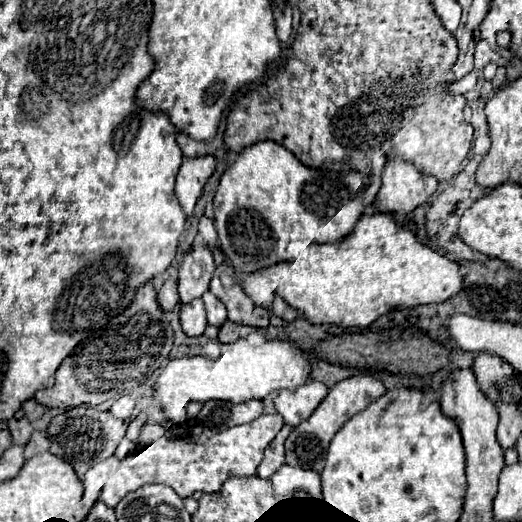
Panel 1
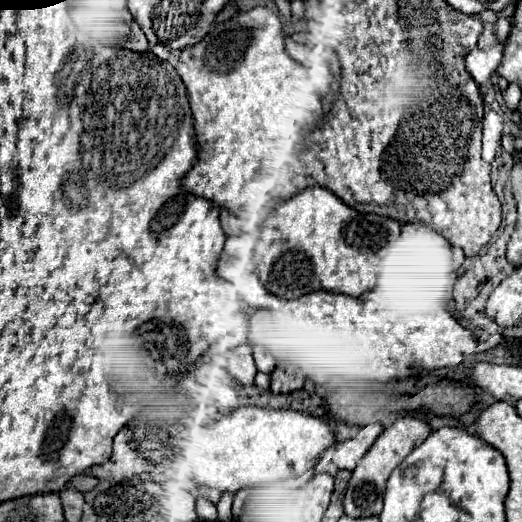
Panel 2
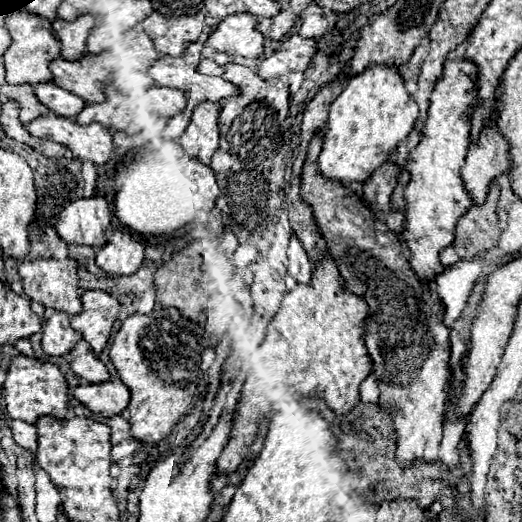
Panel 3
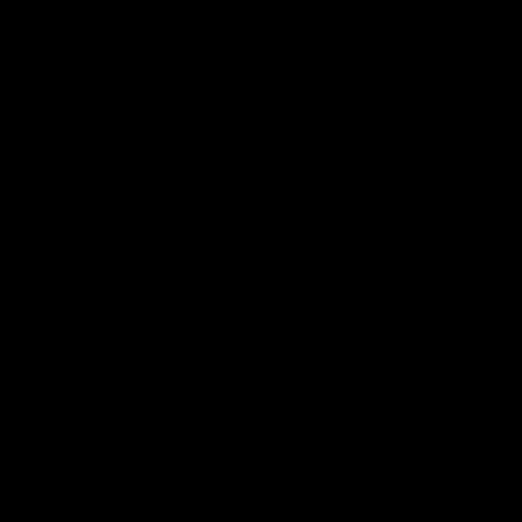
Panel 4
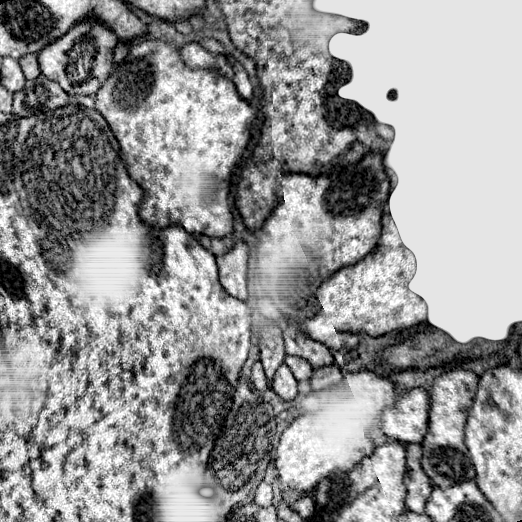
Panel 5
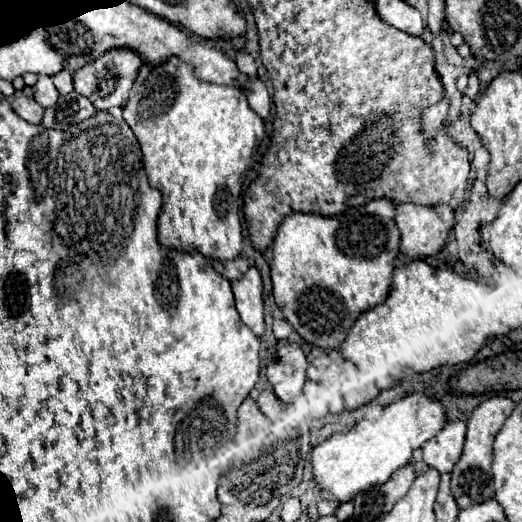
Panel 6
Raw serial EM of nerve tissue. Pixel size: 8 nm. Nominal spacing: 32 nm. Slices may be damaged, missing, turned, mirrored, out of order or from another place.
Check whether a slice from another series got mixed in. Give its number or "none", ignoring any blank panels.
3

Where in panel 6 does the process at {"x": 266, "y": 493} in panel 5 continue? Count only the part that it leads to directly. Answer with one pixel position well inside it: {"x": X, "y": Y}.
{"x": 293, "y": 510}

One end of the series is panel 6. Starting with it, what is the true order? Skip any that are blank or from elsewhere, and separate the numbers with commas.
6, 1, 5, 2

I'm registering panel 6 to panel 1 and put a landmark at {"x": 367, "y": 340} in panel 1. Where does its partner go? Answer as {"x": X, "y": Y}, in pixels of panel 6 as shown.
{"x": 477, "y": 370}

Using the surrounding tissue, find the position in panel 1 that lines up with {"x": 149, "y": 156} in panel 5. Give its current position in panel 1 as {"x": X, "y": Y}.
{"x": 179, "y": 36}

